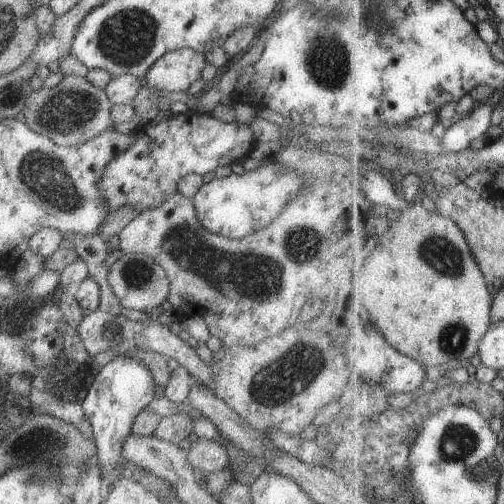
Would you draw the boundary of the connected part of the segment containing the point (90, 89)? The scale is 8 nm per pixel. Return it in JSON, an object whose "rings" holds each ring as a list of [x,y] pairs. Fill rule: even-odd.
{"rings":[[[64,76],[54,88],[33,91],[26,100],[25,124],[37,134],[50,138],[56,145],[76,146],[100,136],[114,126],[112,102],[105,90],[95,88],[82,76]]]}

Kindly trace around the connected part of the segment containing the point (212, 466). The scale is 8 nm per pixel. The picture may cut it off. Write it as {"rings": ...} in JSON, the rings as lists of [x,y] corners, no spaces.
{"rings":[[[216,440],[194,442],[190,450],[186,452],[186,458],[188,458],[188,464],[194,468],[194,472],[200,471],[204,476],[229,467],[226,446]]]}

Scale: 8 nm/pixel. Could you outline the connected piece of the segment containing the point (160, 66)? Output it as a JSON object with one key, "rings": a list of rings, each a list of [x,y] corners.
{"rings":[[[192,48],[177,49],[162,56],[146,74],[147,87],[153,91],[185,92],[188,93],[191,84],[201,78],[202,70],[207,59],[202,52]]]}

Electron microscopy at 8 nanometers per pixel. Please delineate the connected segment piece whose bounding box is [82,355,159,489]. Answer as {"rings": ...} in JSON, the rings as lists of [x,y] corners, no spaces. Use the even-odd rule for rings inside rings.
{"rings":[[[118,355],[112,362],[100,367],[95,376],[82,402],[82,409],[86,424],[94,426],[94,431],[89,432],[96,434],[95,446],[98,458],[96,462],[101,467],[105,489],[109,489],[112,482],[116,482],[123,473],[128,473],[124,469],[124,464],[128,461],[122,456],[122,444],[132,433],[132,424],[138,412],[146,409],[157,395],[159,395],[159,389],[152,372],[138,358]]]}

